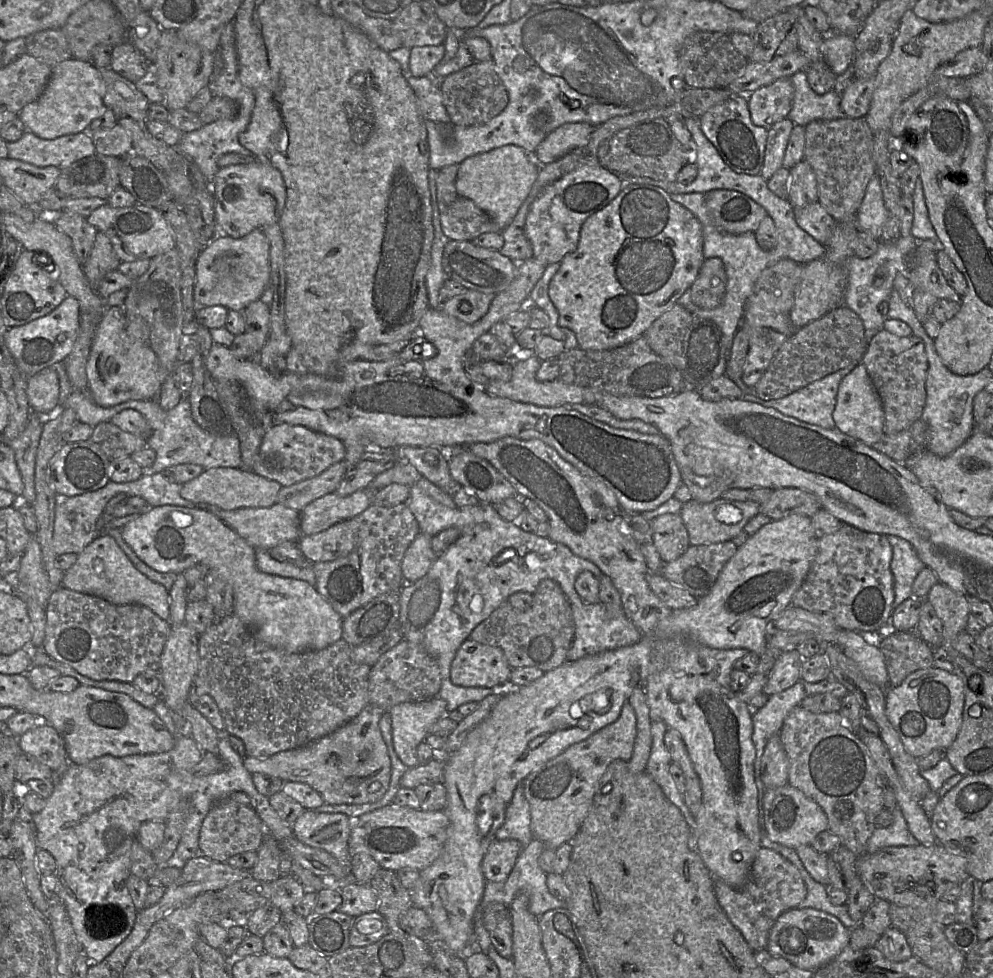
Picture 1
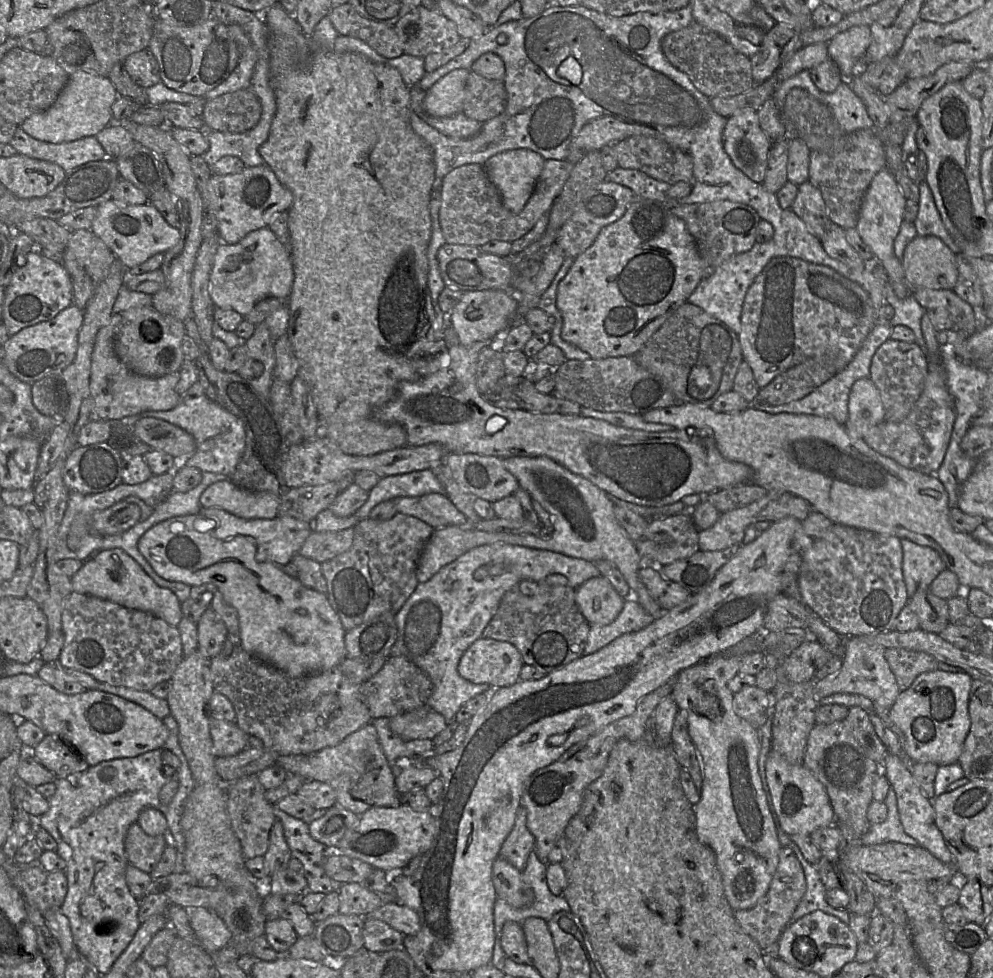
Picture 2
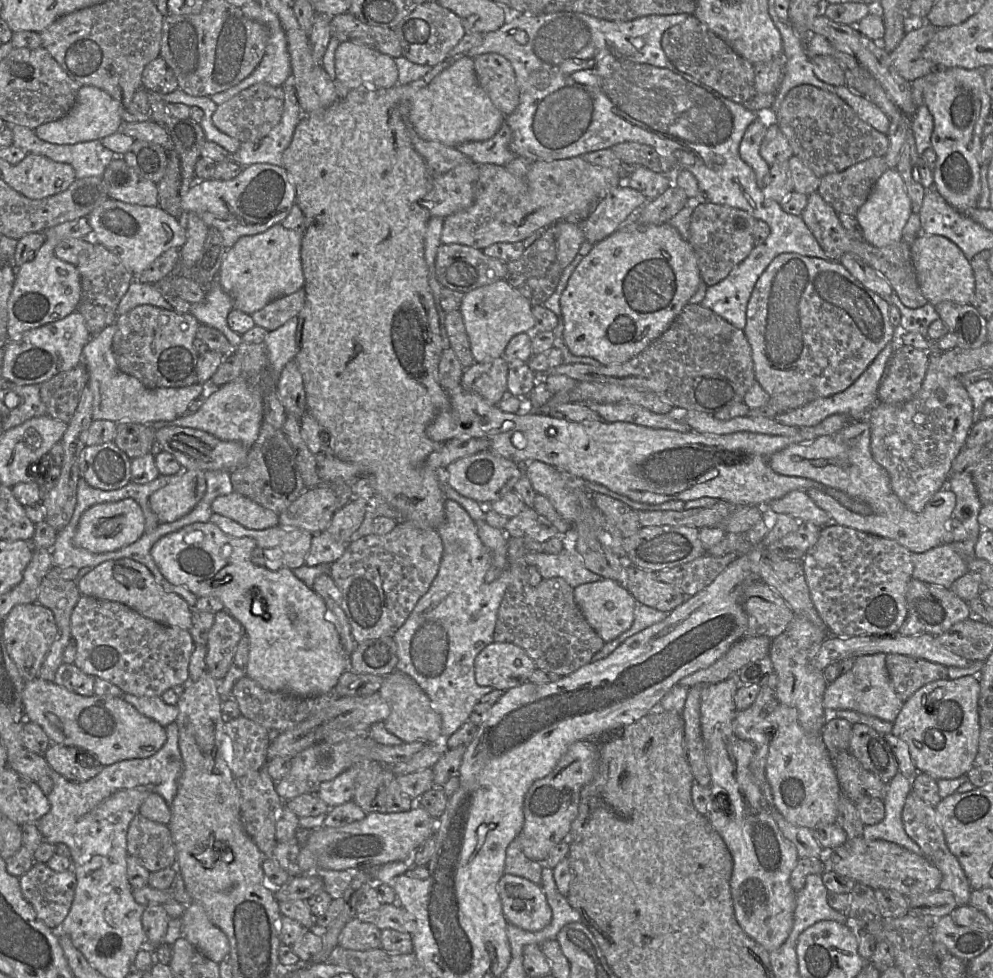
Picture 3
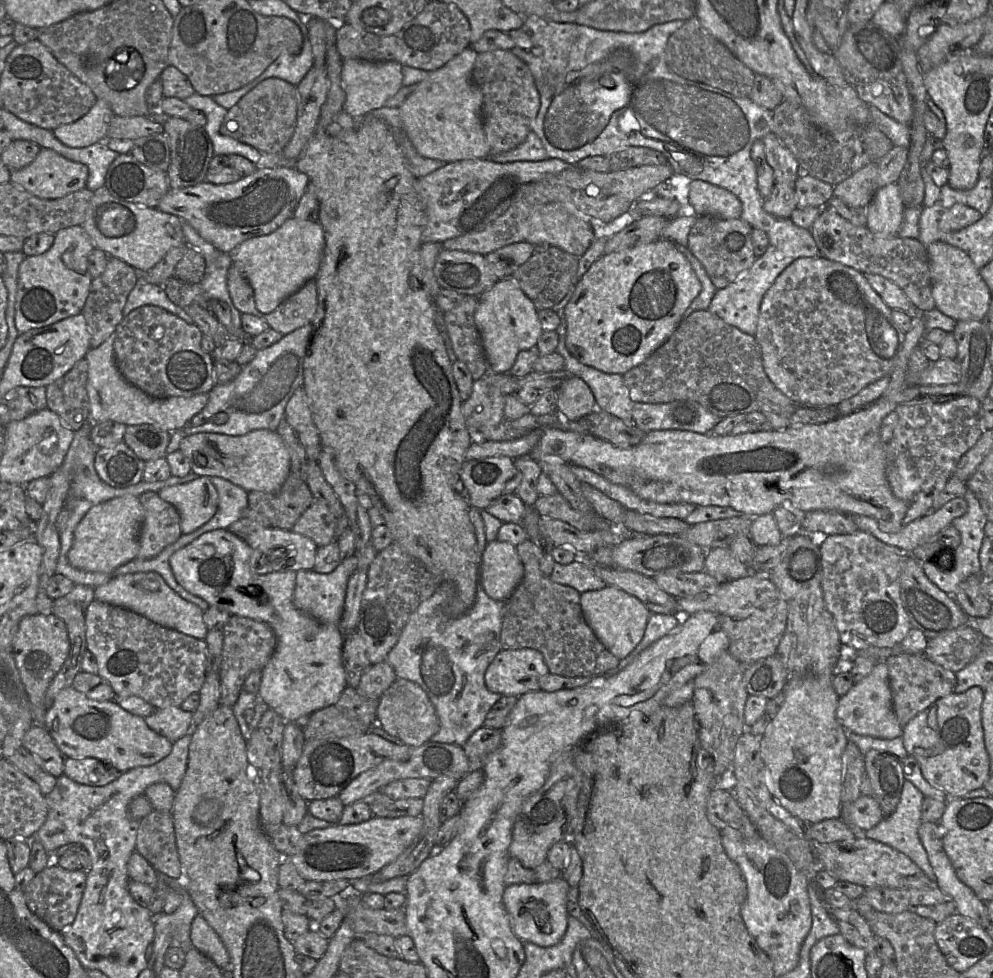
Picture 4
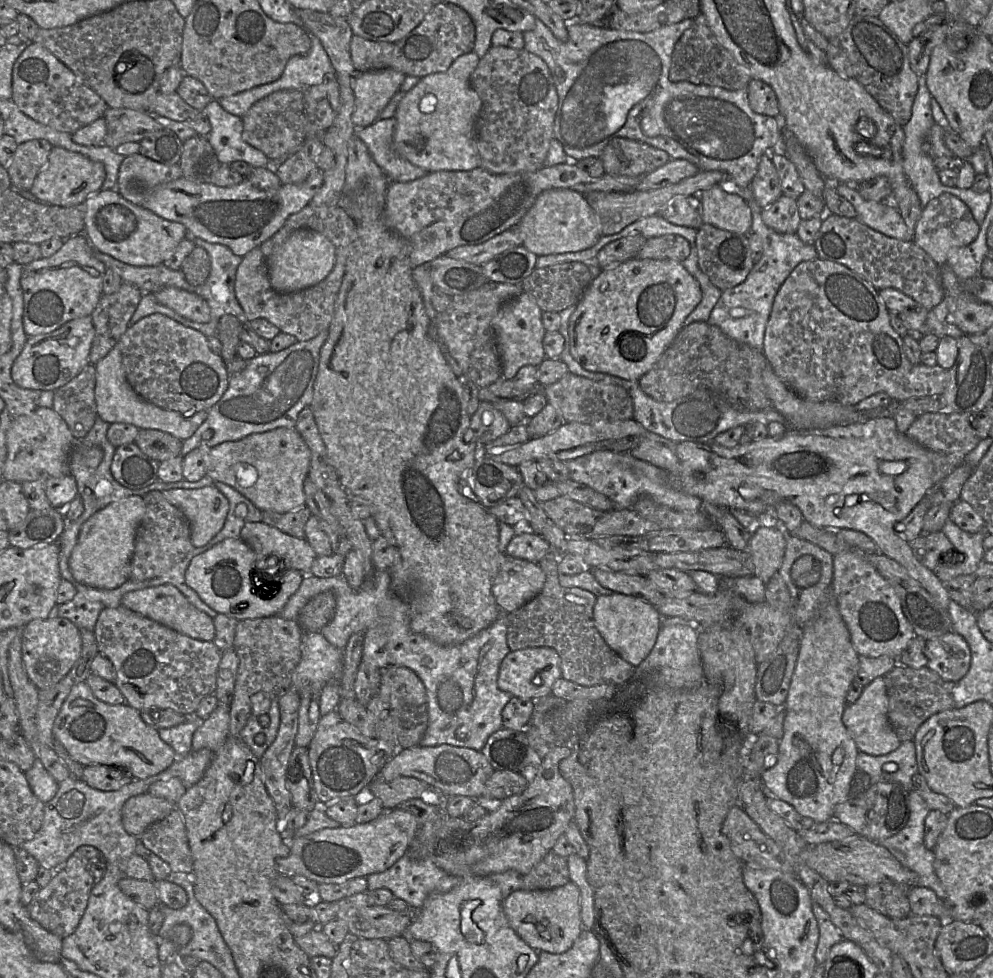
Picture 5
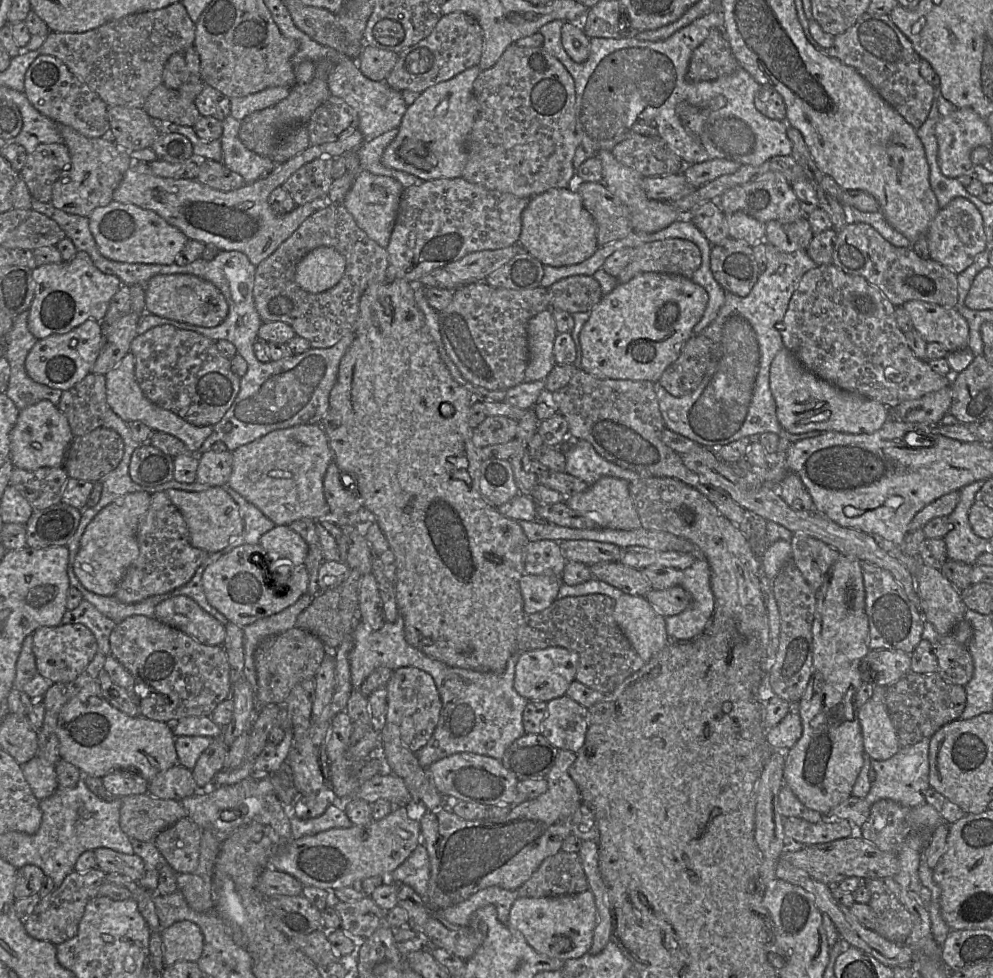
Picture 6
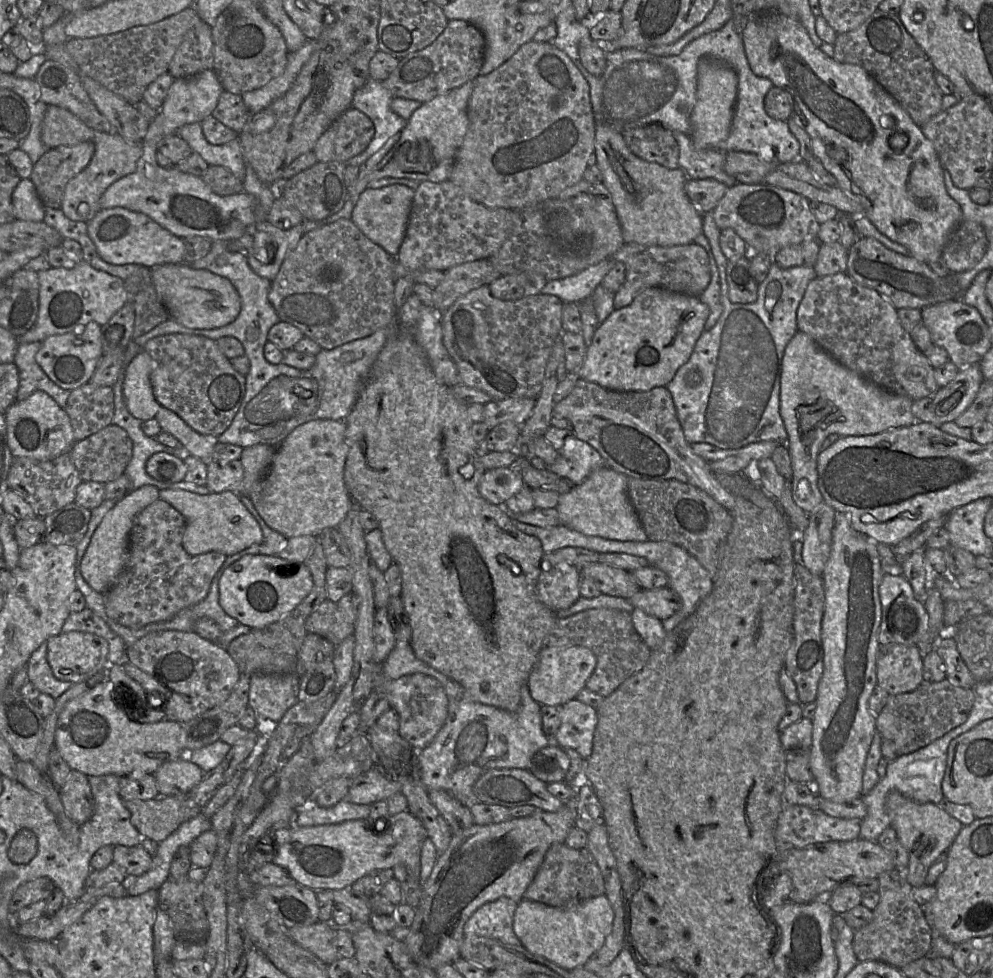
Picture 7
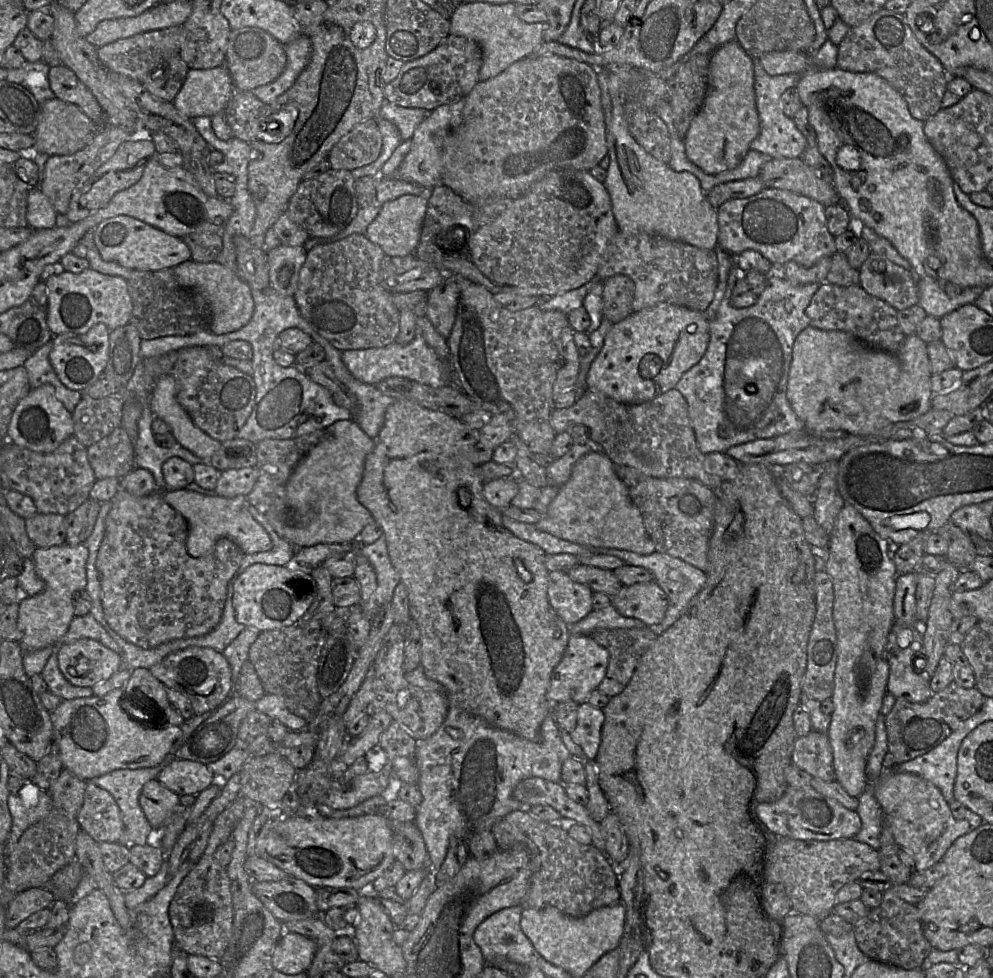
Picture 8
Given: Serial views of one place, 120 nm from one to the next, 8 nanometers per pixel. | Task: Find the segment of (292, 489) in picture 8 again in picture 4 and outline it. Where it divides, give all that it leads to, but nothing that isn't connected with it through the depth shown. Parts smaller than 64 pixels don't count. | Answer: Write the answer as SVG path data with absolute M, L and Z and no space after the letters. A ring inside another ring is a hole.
M254 430L245 435L229 436L217 433L196 433L185 436L178 450L188 459L191 472L197 476L220 477L245 491L277 492L290 472L290 455L276 431Z

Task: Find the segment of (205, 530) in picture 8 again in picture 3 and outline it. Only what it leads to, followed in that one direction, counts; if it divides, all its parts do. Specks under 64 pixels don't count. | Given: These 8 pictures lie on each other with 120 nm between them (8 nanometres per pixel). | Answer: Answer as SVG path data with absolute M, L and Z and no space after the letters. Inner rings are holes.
M183 469L172 483L155 491L148 500L160 523L173 522L188 514L206 491L204 472Z

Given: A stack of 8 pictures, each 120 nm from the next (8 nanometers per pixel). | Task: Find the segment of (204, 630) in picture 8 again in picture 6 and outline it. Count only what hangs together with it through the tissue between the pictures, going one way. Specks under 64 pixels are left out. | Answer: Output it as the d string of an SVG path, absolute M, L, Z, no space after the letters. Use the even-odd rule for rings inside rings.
M164 491L151 494L149 508L138 524L136 540L138 557L127 569L114 594L125 604L138 603L186 585L209 555L207 551L190 544L186 522Z

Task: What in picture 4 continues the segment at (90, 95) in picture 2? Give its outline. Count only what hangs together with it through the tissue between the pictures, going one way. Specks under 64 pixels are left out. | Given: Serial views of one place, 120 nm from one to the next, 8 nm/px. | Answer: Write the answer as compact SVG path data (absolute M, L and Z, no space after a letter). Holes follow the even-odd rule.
M97 99L89 112L77 121L55 128L54 136L64 145L82 148L105 141L114 113L109 105Z

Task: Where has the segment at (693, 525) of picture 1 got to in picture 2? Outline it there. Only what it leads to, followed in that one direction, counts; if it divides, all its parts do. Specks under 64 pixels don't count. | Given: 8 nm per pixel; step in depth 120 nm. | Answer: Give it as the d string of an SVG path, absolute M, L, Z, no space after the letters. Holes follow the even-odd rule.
M768 491L768 493L746 506L721 513L718 520L708 529L699 530L698 544L702 551L718 551L724 550L735 544L742 544L745 530L750 524L754 524L757 520L759 512L767 506L771 501L775 500L781 493L789 493L785 491Z

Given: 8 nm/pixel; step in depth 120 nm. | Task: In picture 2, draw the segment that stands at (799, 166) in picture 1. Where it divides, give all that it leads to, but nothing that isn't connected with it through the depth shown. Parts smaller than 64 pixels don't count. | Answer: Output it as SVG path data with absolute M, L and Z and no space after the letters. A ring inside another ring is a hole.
M809 180L798 186L791 210L803 220L809 232L819 240L832 225L820 190Z

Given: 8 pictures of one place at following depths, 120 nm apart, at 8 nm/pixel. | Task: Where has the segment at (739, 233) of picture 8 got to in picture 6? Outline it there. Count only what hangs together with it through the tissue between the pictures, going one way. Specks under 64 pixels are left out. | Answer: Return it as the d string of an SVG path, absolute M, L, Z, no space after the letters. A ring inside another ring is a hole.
M767 172L757 180L733 187L725 191L713 202L724 214L741 211L764 224L771 220L791 223L807 216L802 211L791 185L777 172Z

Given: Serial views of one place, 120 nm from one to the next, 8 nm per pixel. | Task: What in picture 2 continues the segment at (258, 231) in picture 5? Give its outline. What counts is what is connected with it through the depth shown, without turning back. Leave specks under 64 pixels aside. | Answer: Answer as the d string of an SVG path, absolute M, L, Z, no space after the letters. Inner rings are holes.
M266 164L246 166L240 172L228 175L213 174L209 180L210 210L218 222L218 235L226 244L236 244L248 233L267 227L278 213L288 211L293 195Z

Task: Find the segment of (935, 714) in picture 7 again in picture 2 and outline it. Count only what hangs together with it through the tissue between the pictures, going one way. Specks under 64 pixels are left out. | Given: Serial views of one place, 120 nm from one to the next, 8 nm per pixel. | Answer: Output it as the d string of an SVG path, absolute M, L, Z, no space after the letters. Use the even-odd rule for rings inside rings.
M887 648L885 658L900 692L907 690L918 675L939 669L939 661L924 652Z

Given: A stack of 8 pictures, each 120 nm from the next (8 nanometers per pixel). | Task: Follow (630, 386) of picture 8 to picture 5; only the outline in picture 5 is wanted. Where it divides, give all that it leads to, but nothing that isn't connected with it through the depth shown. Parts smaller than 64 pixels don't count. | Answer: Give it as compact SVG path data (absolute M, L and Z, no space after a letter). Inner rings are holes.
M635 257L603 268L569 317L570 354L589 371L638 381L672 343L701 298L699 283L675 260Z

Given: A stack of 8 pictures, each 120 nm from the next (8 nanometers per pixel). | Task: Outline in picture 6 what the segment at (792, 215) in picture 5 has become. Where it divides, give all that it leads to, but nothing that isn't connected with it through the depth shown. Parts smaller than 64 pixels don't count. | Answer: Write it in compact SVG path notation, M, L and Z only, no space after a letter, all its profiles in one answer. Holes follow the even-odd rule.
M806 217L791 223L775 220L765 223L765 242L784 252L806 250L813 236L814 233Z

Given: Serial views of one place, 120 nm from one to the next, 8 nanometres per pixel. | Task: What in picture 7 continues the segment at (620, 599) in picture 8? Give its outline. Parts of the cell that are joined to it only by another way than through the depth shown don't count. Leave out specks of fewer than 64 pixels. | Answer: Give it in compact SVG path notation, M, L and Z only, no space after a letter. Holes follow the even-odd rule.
M669 587L640 589L628 600L634 608L661 621L674 615L681 607L680 597Z

